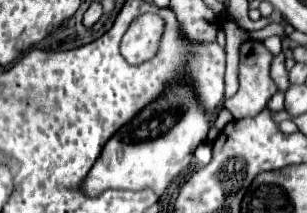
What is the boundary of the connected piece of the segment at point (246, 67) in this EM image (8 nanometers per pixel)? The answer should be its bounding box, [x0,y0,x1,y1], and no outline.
[224,39,278,119]

